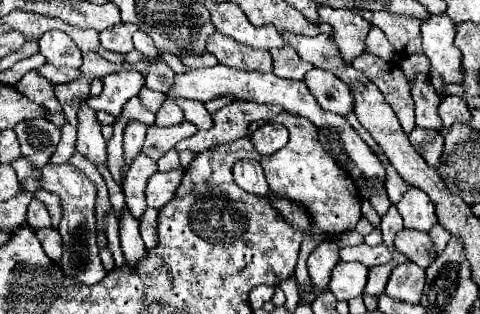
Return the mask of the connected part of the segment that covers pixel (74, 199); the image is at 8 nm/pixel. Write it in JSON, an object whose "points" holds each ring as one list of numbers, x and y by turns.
{"points":[[48,163,42,169,42,181,40,187,58,195,62,201,62,221,60,221,60,235,64,243,64,255,60,259,60,269,66,277,76,279,82,285,96,285,104,279,106,271,102,267,102,261,98,257,100,247,96,241,96,221,94,221,94,201,96,201,96,187,88,181,84,173,80,173,72,165,54,165]]}

